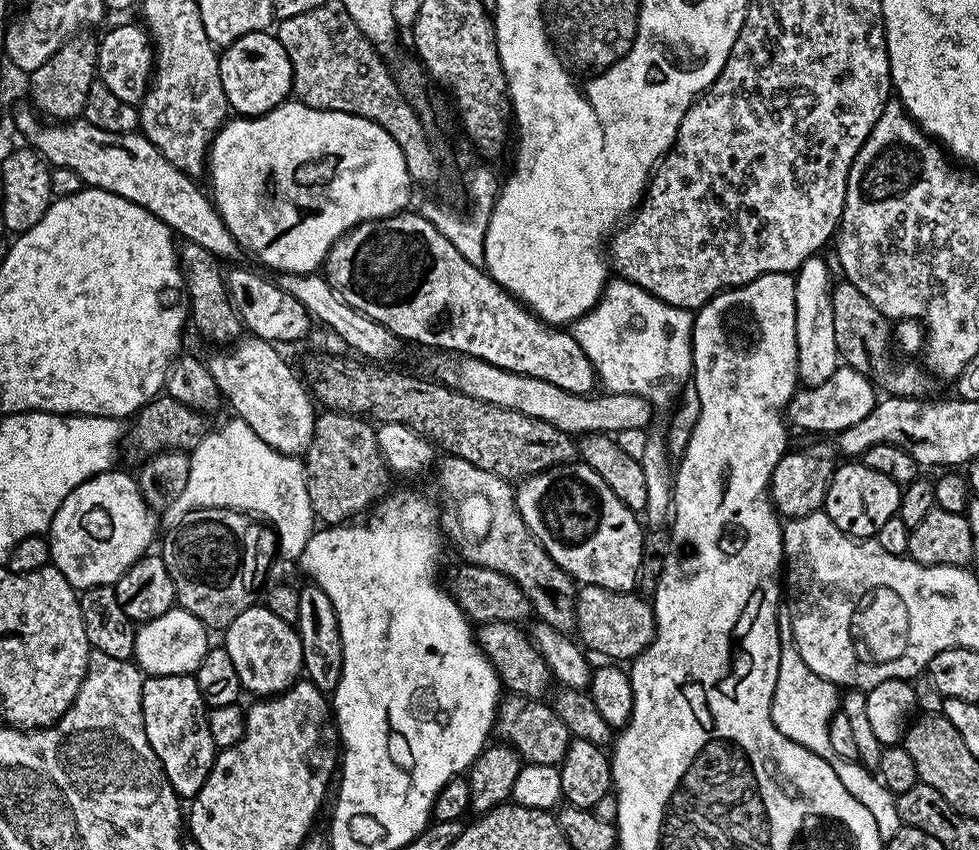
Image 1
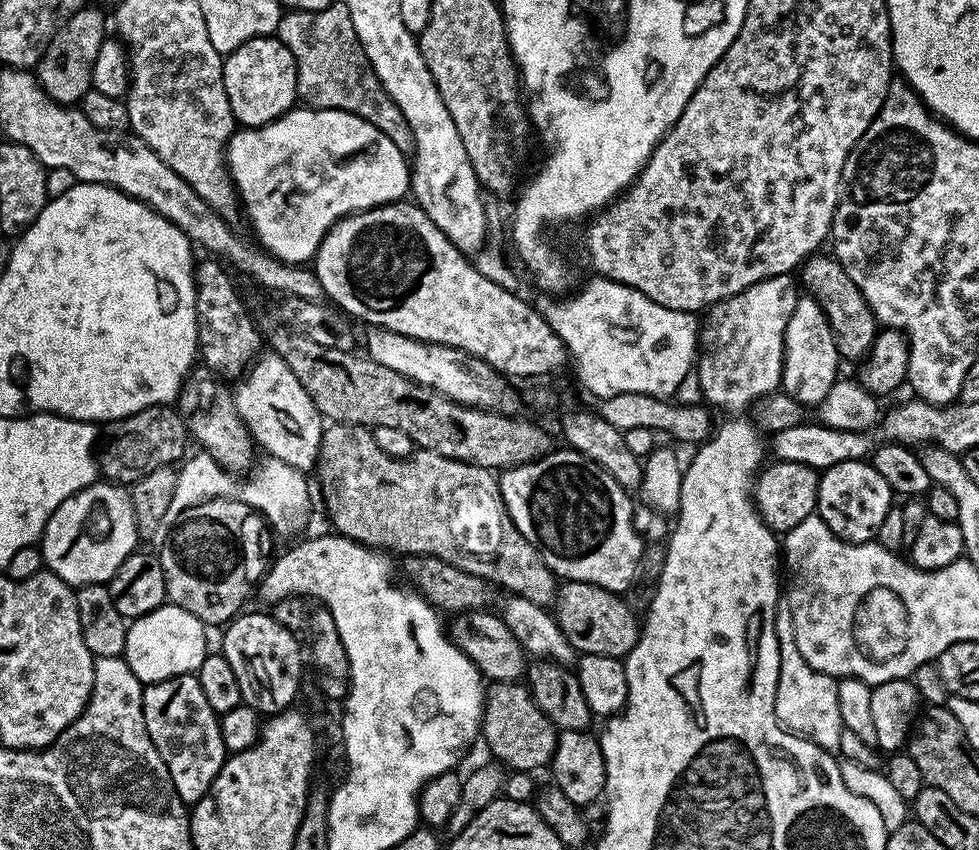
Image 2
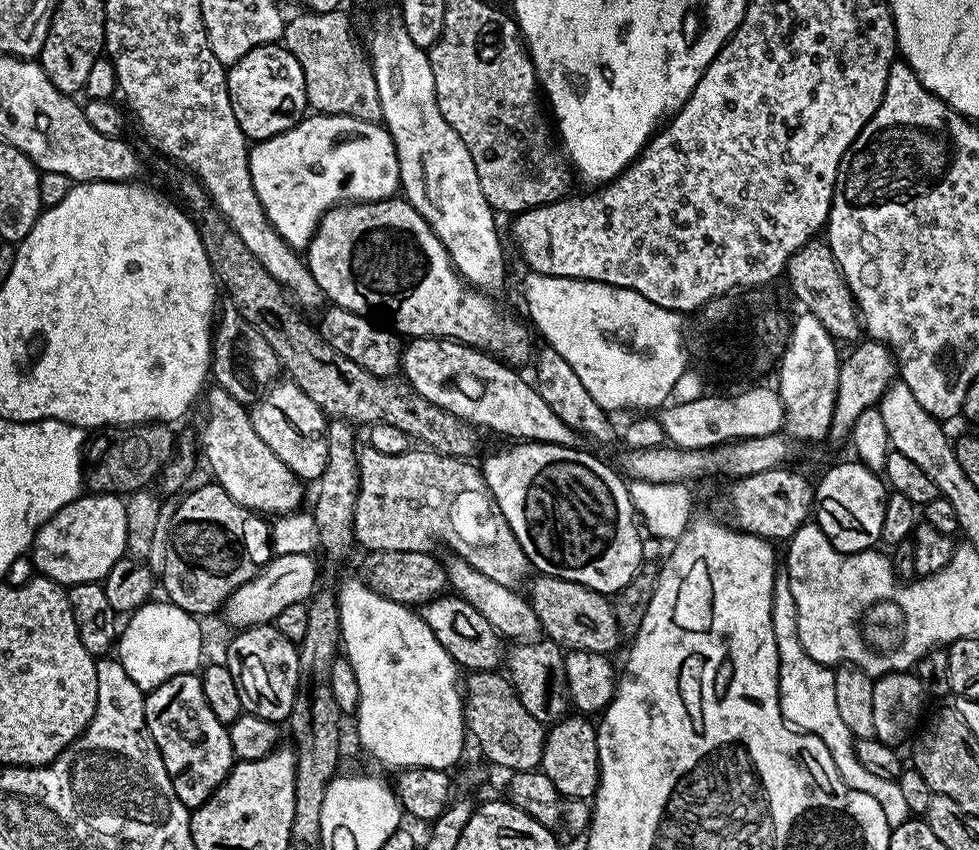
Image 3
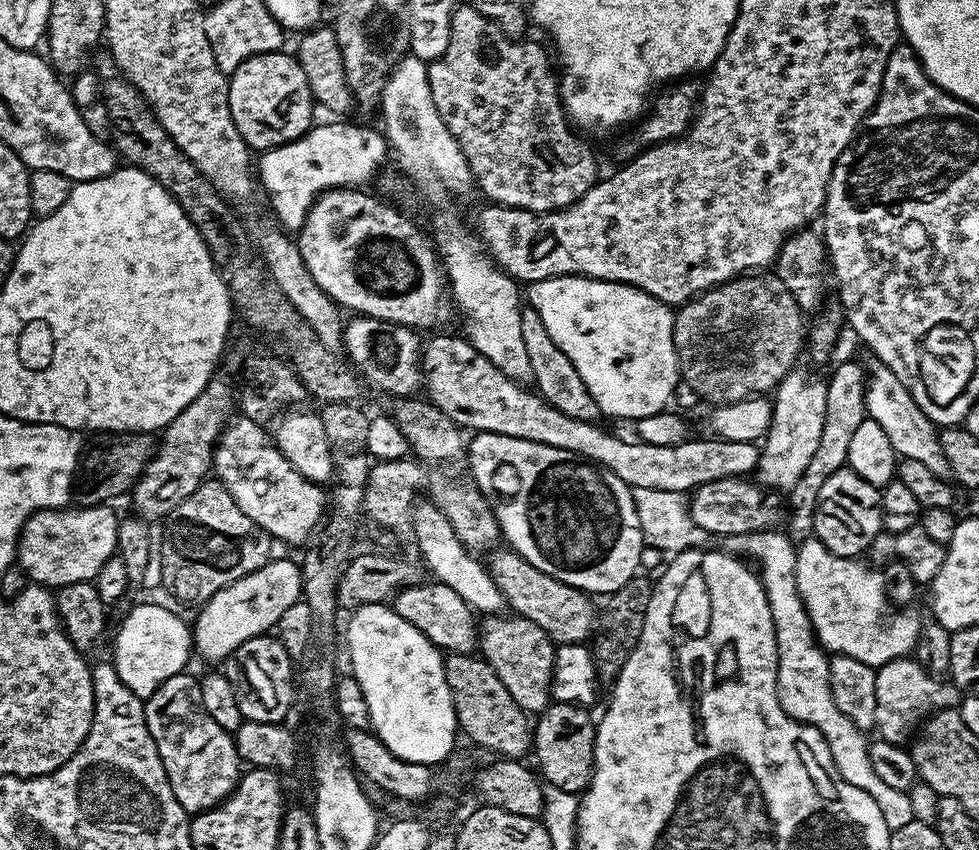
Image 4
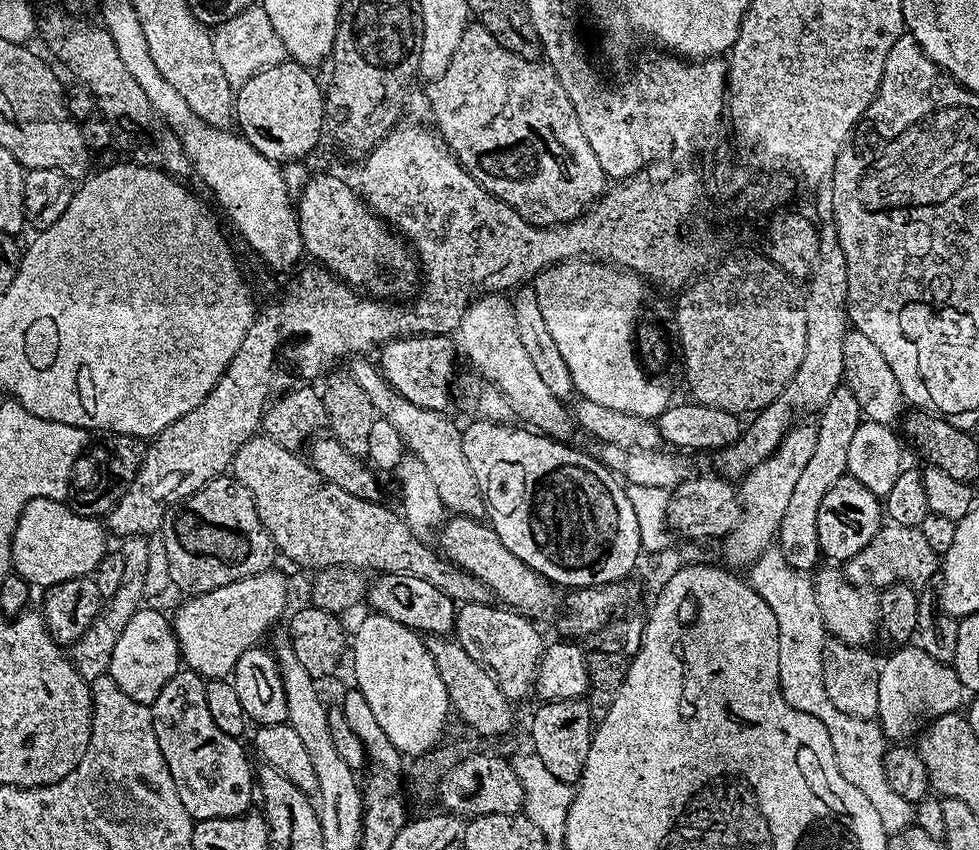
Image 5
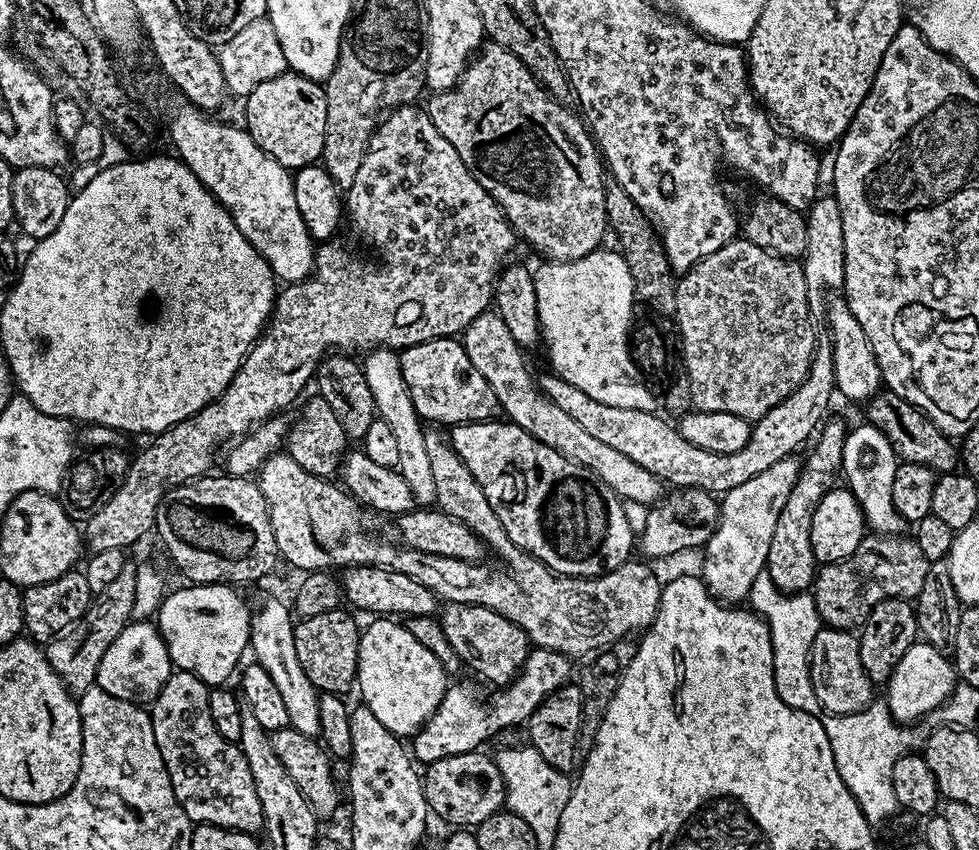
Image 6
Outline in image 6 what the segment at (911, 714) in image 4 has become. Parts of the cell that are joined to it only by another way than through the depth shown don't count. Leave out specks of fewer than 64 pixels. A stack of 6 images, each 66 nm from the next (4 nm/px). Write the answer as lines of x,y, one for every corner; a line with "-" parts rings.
917,642
910,646
910,650
906,650
906,654
902,654
898,666
894,666
894,674
886,685
886,703
896,721
912,722
908,720
916,720
927,712
935,713
941,704
947,702
957,683
953,661
934,646

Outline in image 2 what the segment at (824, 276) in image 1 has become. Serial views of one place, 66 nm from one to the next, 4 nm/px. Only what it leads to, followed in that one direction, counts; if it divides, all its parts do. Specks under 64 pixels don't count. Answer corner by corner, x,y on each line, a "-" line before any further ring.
801,295
794,306
794,314
790,314
786,322
783,391
801,406
818,406
826,394
830,394
841,375
840,364
842,365
842,357
836,349
834,334
822,306
818,306
813,296

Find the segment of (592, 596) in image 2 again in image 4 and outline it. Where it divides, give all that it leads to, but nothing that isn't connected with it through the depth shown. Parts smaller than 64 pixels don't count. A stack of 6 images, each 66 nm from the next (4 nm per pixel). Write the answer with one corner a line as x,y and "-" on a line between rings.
507,546
502,550
493,551
487,557
489,560
486,560
486,567
498,590
502,590
505,605
515,615
534,622
534,626
542,626
542,630
546,630
546,634
557,646
585,643
597,631
598,608
592,605
593,597
589,593
558,578
550,578
550,574
542,574
542,570
530,566
526,558

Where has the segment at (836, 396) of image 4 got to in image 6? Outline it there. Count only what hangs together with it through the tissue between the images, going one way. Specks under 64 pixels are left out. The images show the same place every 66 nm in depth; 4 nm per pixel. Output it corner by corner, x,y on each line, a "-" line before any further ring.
825,419
821,423
818,435
811,445
812,453
807,459
803,459
798,482
794,482
794,490
790,490
790,498
786,498
782,514
778,514
778,526
774,530
774,539
770,541
766,571
778,590
789,594
808,592
813,587
818,571
818,561
810,546
810,526
814,522
814,510
818,510
818,502
822,502
825,494
832,491
844,467
844,447
850,428
842,421
832,419

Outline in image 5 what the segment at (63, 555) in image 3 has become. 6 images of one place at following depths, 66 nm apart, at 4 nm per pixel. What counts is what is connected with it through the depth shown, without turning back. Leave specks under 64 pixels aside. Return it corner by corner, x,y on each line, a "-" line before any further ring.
34,498
22,510
15,530
12,531
12,567
11,571
29,585
41,584
47,590
58,582
66,582
70,578
87,576
95,573
98,562
104,557
106,545
106,528
99,519
91,516
79,516
69,510
67,503
50,498

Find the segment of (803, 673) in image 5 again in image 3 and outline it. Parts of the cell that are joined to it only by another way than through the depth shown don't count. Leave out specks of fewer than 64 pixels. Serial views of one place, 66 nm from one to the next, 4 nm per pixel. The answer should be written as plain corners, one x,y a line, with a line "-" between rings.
784,574
777,575
772,591
772,621
774,640
780,655
780,709
785,721
801,732
809,732
822,738
822,742
826,742
826,750
830,750
830,758
834,758
834,766
838,766
838,774
845,786
862,790
862,794
870,794
870,798
874,798
874,802
882,806
882,814
886,814
888,827
897,828
910,818
906,797
897,781
869,774
862,767
862,762
858,762
850,726
846,726
846,722
842,722
838,715
838,705
834,698
834,671
827,664
814,662
814,658
810,658
810,654
802,650
802,642
798,638
798,618
794,610
794,594
790,594
788,578

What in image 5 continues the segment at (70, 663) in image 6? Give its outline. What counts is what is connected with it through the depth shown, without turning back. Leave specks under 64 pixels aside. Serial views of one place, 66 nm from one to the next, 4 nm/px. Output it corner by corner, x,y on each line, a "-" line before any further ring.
130,536
122,540
118,548
122,554
122,563
126,566
122,570
122,582
118,590
114,590
114,594
101,603
98,618
90,622
90,630
86,630
82,638
78,638
70,645
71,662
84,680
91,682
100,676
108,675
110,658
114,654
114,646
118,646
118,638
122,638
122,630
126,630
130,618
134,618
134,614
139,612
145,603
146,566
150,566
152,557
148,543
149,537
146,536

